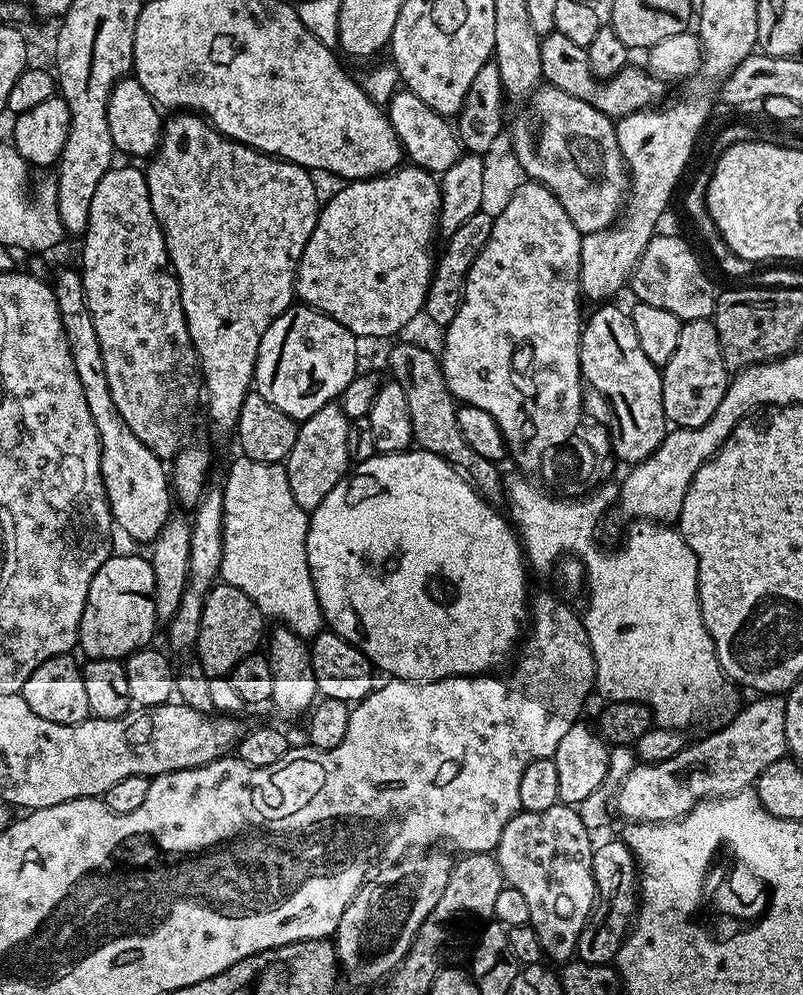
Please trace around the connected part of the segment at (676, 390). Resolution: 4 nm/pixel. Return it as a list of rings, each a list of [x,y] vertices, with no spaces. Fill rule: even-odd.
[[[686,320],[678,334],[678,350],[662,368],[664,419],[678,428],[700,428],[718,410],[728,389],[730,369],[724,365],[718,330],[712,320]]]

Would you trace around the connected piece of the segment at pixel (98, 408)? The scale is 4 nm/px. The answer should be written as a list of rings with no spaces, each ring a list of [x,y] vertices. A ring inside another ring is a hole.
[[[89,320],[64,323],[64,335],[68,349],[74,358],[78,380],[86,397],[87,410],[94,421],[100,439],[100,473],[104,479],[103,495],[108,496],[108,508],[116,524],[132,540],[155,542],[164,531],[168,517],[173,515],[174,493],[170,487],[170,472],[165,461],[158,459],[154,450],[146,446],[130,429],[110,395],[106,379],[105,363],[102,361],[94,326]]]

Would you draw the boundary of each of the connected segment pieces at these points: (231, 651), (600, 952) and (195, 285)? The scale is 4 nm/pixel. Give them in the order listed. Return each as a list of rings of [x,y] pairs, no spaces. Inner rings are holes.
[[[223,582],[213,586],[208,591],[208,595],[204,597],[202,622],[194,645],[195,659],[200,661],[207,676],[228,676],[247,656],[253,655],[259,649],[256,647],[259,644],[261,647],[262,641],[265,639],[266,627],[264,628],[264,623],[266,623],[264,613],[258,610],[258,606],[250,598],[246,598],[246,594],[242,594],[242,590]]]
[[[623,839],[608,840],[605,844],[597,843],[592,849],[592,873],[596,883],[596,906],[578,938],[576,956],[582,962],[607,964],[615,961],[618,950],[623,946],[624,938],[638,915],[636,857],[624,844]]]
[[[172,114],[172,116],[163,121],[162,131],[160,133],[160,146],[156,149],[154,155],[147,161],[148,168],[146,167],[146,175],[148,178],[148,193],[150,194],[150,206],[154,210],[154,214],[158,218],[160,228],[164,232],[164,241],[166,242],[166,250],[168,251],[168,263],[172,265],[173,272],[176,273],[176,280],[180,283],[180,297],[182,298],[182,310],[184,317],[188,323],[190,330],[190,338],[192,345],[196,351],[196,357],[200,360],[200,371],[202,373],[202,388],[206,393],[206,404],[208,400],[208,416],[212,419],[212,428],[216,432],[228,432],[228,434],[235,433],[236,423],[238,422],[238,414],[242,410],[242,402],[248,396],[250,389],[254,384],[254,377],[256,374],[256,359],[258,358],[258,346],[262,342],[262,334],[264,328],[258,326],[257,328],[248,328],[248,320],[261,320],[261,325],[267,326],[273,324],[279,316],[282,315],[288,308],[293,307],[294,304],[294,285],[296,283],[296,267],[300,265],[302,254],[306,250],[306,242],[310,238],[310,234],[314,234],[314,226],[316,225],[317,218],[320,217],[320,210],[322,207],[322,200],[316,197],[316,184],[312,181],[313,173],[307,168],[301,168],[298,164],[292,164],[288,160],[281,160],[275,156],[267,156],[265,152],[259,152],[256,148],[248,148],[245,144],[240,144],[236,140],[231,140],[228,136],[223,136],[216,128],[212,127],[207,120],[202,116],[195,114]]]

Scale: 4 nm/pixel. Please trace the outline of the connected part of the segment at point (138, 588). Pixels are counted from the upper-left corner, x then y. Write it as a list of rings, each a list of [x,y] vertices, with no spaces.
[[[109,555],[106,562],[102,562],[102,566],[98,570],[98,574],[94,574],[94,578],[90,582],[90,590],[86,594],[86,606],[82,610],[82,622],[80,623],[80,638],[78,641],[79,651],[85,652],[88,660],[118,660],[123,661],[132,655],[133,652],[139,652],[141,648],[151,645],[152,635],[158,631],[156,622],[156,586],[154,582],[154,570],[152,569],[152,561],[147,555],[144,556],[116,556]]]

